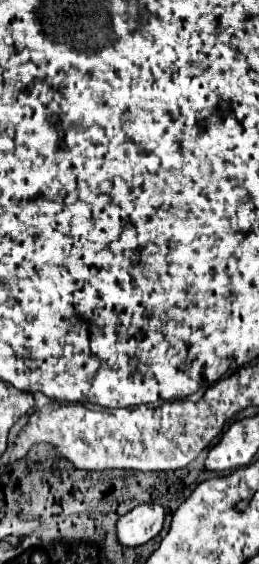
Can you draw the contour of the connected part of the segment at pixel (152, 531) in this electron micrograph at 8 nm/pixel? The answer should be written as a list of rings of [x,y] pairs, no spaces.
[[[142,503],[118,521],[118,541],[126,547],[138,547],[162,531],[164,507],[158,503]]]

